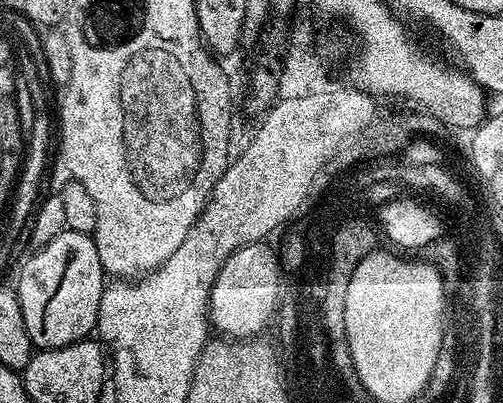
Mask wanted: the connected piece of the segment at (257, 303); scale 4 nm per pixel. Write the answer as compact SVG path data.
M267 243L243 244L237 252L230 254L218 270L218 278L212 283L208 299L210 324L217 333L228 338L256 338L268 322L275 317L278 305L281 261L277 253L267 248Z

